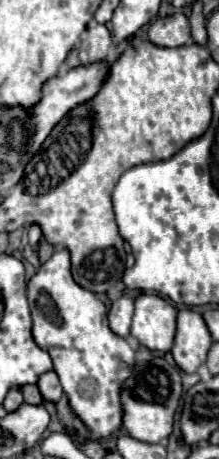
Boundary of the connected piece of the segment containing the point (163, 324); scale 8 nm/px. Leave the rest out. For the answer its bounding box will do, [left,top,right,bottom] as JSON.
[131,295,177,351]

